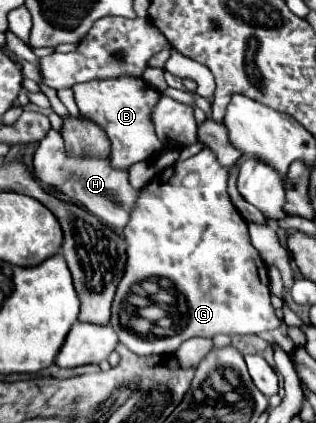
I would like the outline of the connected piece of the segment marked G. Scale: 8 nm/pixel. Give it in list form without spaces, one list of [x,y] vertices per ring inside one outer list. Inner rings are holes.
[[[203,146],[203,150],[197,152],[195,156],[187,160],[177,160],[173,166],[165,168],[141,190],[137,204],[131,212],[131,218],[123,228],[123,238],[127,242],[127,264],[111,308],[111,326],[117,332],[119,342],[125,344],[131,352],[141,356],[171,354],[173,350],[179,348],[181,342],[193,336],[213,338],[215,334],[229,334],[229,336],[261,334],[265,330],[277,328],[284,322],[275,315],[269,300],[271,292],[269,292],[267,264],[261,260],[259,252],[255,252],[249,240],[247,222],[241,218],[241,214],[229,200],[227,178],[229,178],[227,168],[219,164],[211,148]],[[147,278],[169,278],[169,282],[173,284],[173,296],[177,300],[175,306],[179,308],[179,328],[171,332],[171,336],[163,336],[163,338],[155,336],[153,340],[145,340],[121,328],[119,312],[125,296],[129,294],[133,284],[143,282]]]

